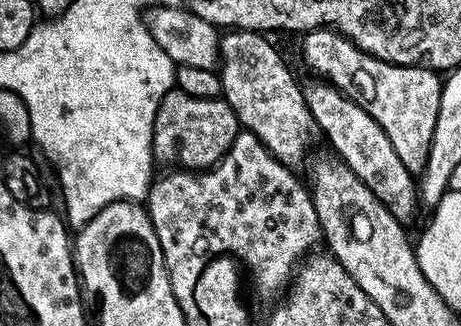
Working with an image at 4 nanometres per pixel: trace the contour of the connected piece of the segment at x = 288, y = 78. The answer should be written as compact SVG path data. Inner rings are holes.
M234 29L221 37L220 89L224 101L230 104L247 133L258 136L282 165L300 168L304 157L305 162L309 157L308 149L315 144L320 129L310 108L306 108L301 79L292 75L291 68L268 38L271 37L254 30Z

